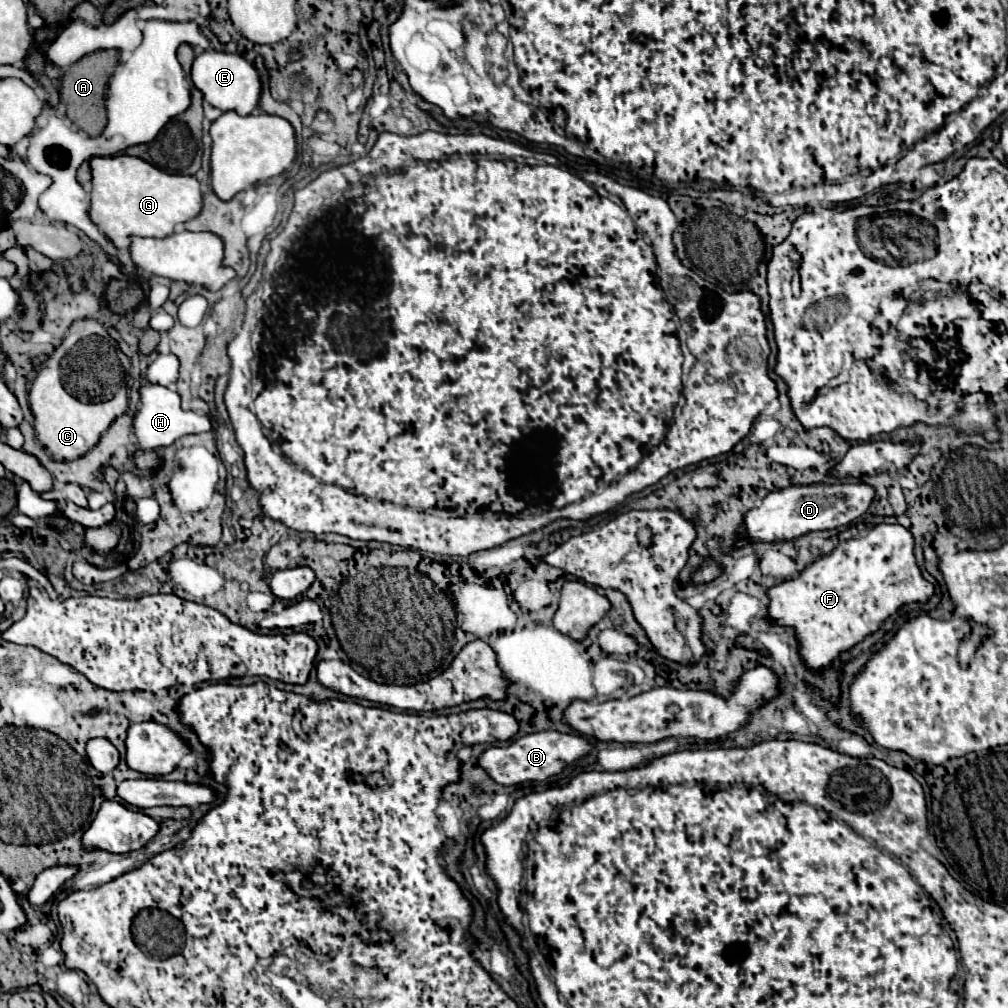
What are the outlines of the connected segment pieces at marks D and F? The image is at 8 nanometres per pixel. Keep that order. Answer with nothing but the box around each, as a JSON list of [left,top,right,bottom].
[[745,483,875,541],[767,523,935,675]]

